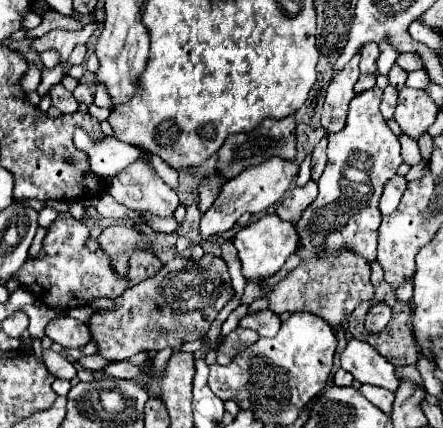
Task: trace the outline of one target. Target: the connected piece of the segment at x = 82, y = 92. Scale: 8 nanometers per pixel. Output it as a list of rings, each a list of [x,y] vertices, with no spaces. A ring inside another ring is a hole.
[[[78,83],[78,87],[74,89],[74,97],[78,103],[84,103],[84,105],[90,105],[94,101],[94,95],[92,95],[92,89],[88,89],[86,85]]]

